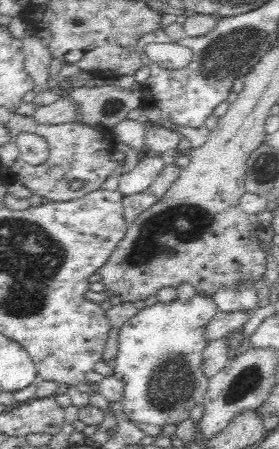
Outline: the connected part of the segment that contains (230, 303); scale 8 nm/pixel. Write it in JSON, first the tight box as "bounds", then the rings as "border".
{"bounds":[213,282,258,319],"border":[[[243,282],[232,290],[221,288],[213,300],[216,312],[228,314],[243,311],[247,312],[247,319],[251,318],[258,309],[257,294],[249,282]]]}

